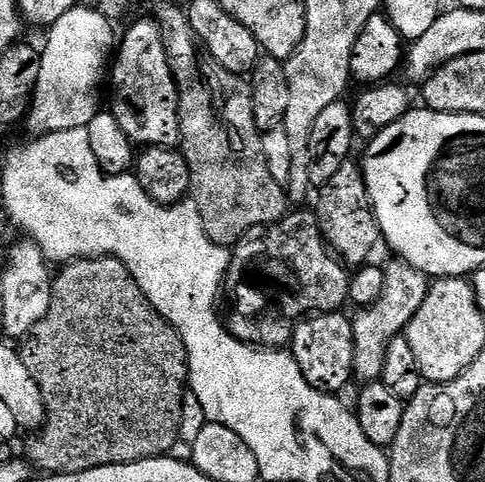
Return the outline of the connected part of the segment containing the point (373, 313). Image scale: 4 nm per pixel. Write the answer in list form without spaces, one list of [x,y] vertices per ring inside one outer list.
[[[392,260],[384,263],[385,279],[383,280],[383,296],[375,300],[375,304],[362,306],[356,311],[357,315],[352,315],[353,335],[355,336],[355,360],[353,361],[353,377],[358,383],[368,384],[380,379],[383,372],[383,360],[387,357],[387,346],[391,344],[393,338],[400,338],[405,333],[405,326],[411,324],[411,316],[419,312],[419,307],[423,305],[423,300],[427,300],[427,292],[431,285],[431,279],[428,274],[419,272],[411,264],[403,260]]]

